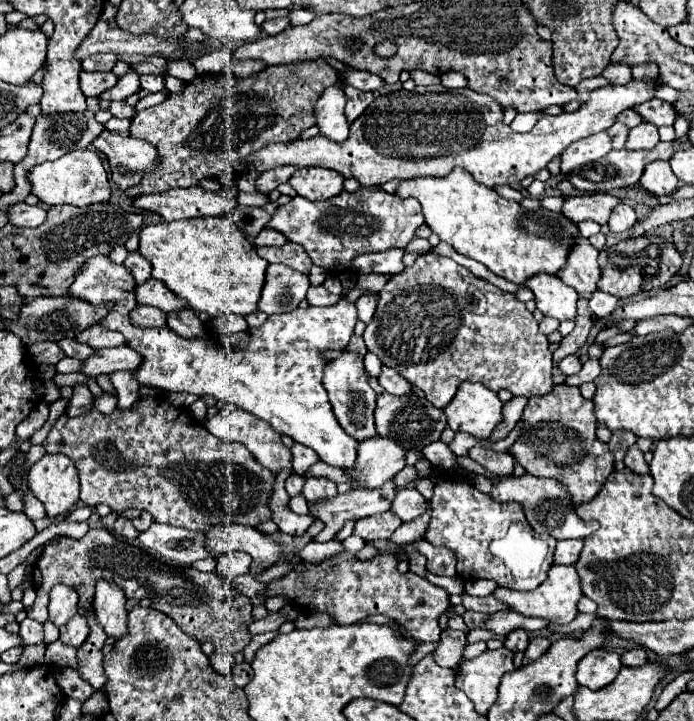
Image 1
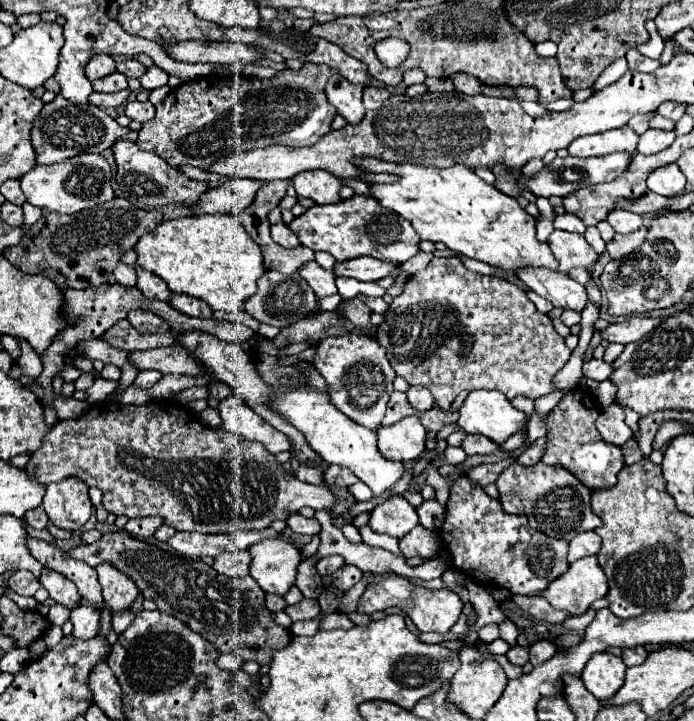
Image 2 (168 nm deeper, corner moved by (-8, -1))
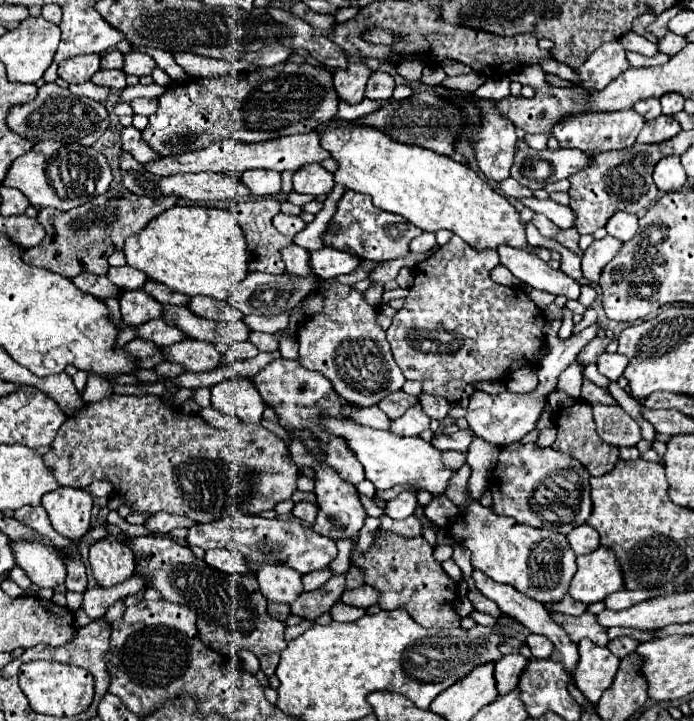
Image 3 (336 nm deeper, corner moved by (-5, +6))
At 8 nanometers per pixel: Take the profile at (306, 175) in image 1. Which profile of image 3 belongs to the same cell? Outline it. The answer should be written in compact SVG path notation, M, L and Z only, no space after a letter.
M306 164L294 172L294 192L298 194L328 194L334 188L334 176L320 164Z

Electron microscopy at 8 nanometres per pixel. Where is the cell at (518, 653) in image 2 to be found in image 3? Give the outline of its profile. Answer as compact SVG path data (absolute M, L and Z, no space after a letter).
M506 654L502 656L502 660L496 662L494 668L494 676L496 676L496 686L500 694L510 692L510 688L518 686L522 668L526 668L528 660L522 654Z

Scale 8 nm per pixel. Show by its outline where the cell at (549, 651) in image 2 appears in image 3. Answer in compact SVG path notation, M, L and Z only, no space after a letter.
M530 634L526 638L526 644L530 646L530 652L532 652L532 658L548 658L550 652L552 652L552 644L546 636L540 636L540 634Z

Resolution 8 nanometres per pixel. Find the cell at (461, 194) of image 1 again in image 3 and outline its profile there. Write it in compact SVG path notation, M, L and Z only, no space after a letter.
M346 120L334 122L330 128L326 128L322 132L322 146L326 150L330 150L332 158L338 160L338 170L334 174L336 184L342 184L344 188L360 192L360 194L368 194L378 208L404 216L408 222L422 228L424 232L438 232L442 228L450 230L456 236L460 236L474 250L488 250L488 248L496 250L502 244L508 244L514 248L524 248L524 250L528 248L526 228L520 222L518 210L504 196L494 192L486 184L486 180L482 180L466 164L460 164L448 156L440 156L426 148L398 144L374 128L356 126Z

